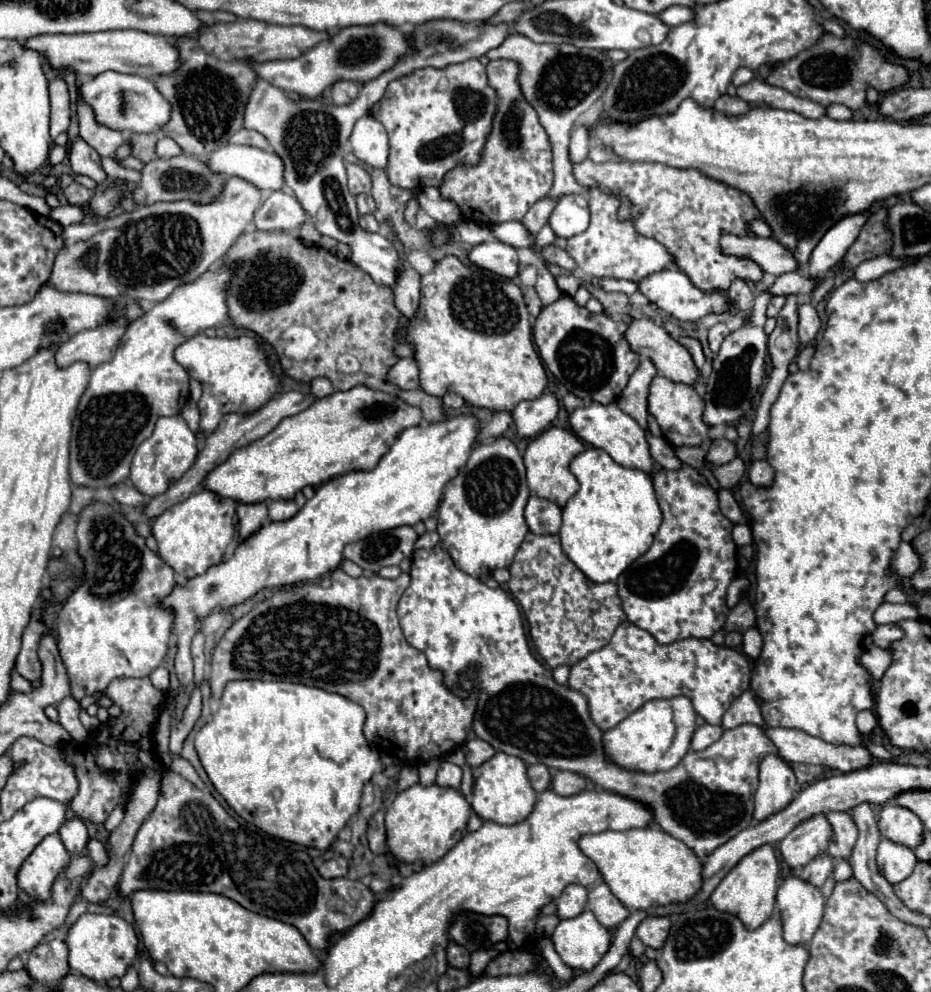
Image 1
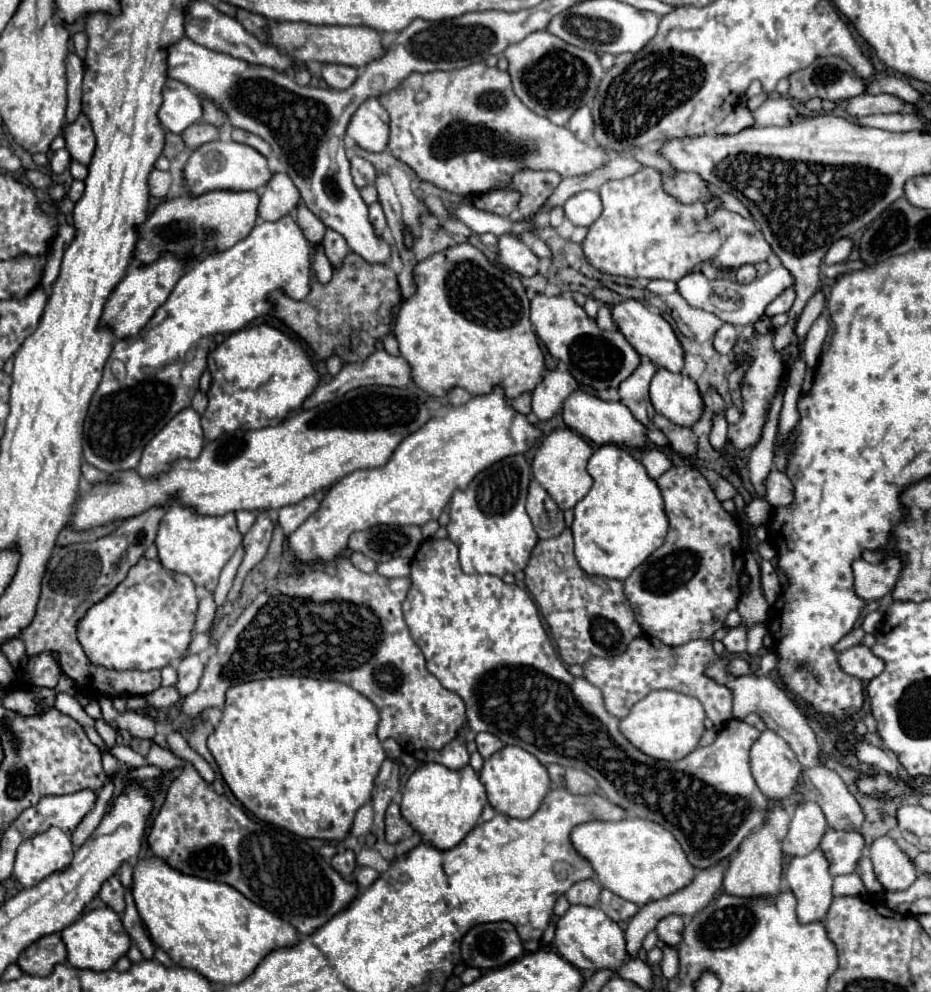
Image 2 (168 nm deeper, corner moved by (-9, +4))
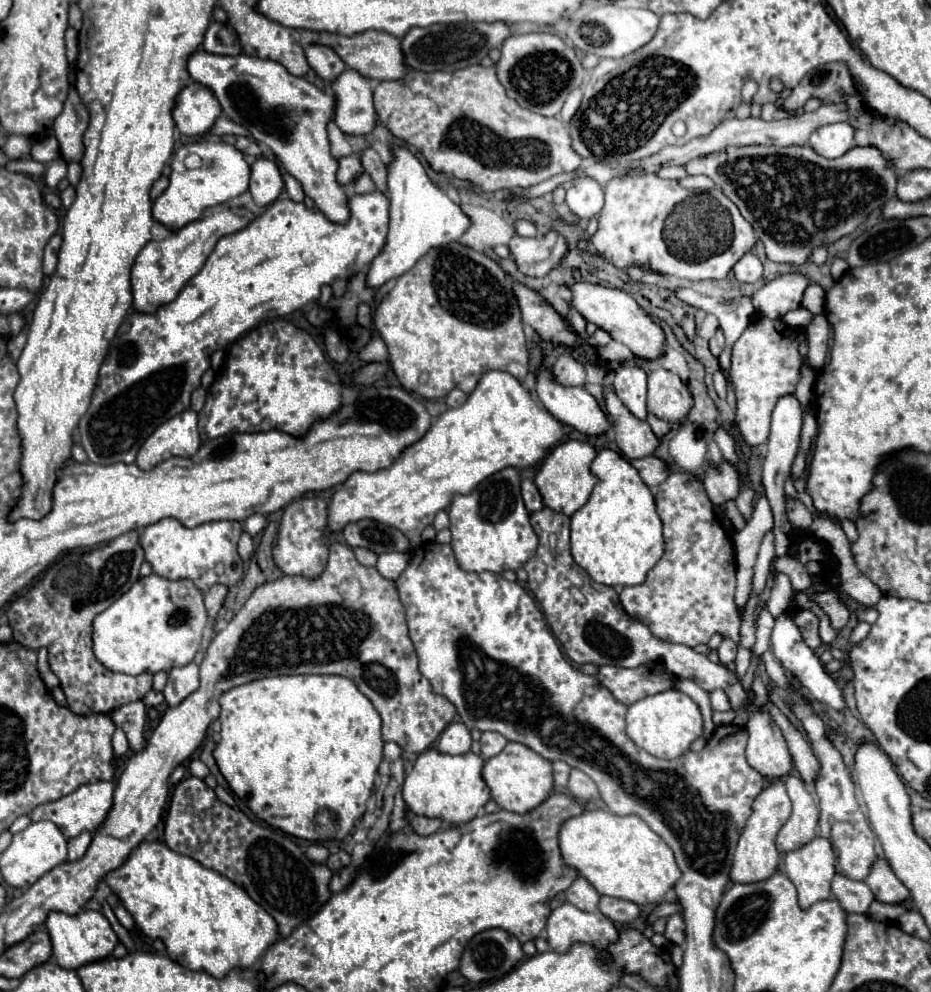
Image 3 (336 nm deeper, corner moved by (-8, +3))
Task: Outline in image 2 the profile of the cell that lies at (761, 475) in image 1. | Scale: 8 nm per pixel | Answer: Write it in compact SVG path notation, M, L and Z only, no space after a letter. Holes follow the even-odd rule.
M771 470L771 474L769 474L769 480L767 480L767 502L773 508L789 506L793 502L793 484L779 470Z

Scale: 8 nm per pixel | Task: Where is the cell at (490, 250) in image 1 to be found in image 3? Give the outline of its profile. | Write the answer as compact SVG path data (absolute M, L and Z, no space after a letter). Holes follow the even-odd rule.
M550 231L536 239L526 239L520 235L514 235L510 239L510 253L516 261L516 267L528 277L548 275L548 271L560 263L566 251L566 241L556 231Z

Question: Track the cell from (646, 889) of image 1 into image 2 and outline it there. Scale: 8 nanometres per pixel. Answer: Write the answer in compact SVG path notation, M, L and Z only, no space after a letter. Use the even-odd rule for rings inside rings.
M591 820L573 828L571 844L577 854L591 862L603 888L637 906L645 906L681 890L695 876L695 868L689 864L689 860L685 860L685 852L681 852L681 846L677 840L673 840L673 834L651 820Z

